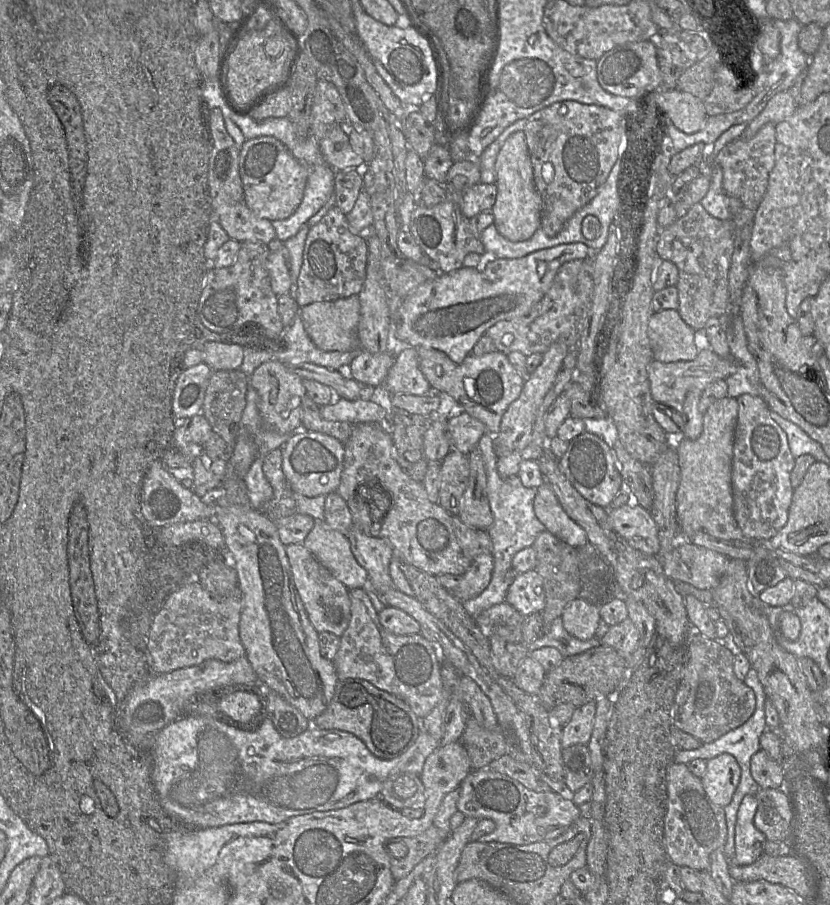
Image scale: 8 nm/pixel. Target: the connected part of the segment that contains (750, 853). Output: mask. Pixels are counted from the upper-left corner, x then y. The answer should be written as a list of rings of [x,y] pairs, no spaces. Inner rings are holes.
[[[745,795],[739,805],[735,824],[735,852],[733,862],[739,866],[754,863],[763,853],[765,835],[754,825],[757,809],[755,795]]]

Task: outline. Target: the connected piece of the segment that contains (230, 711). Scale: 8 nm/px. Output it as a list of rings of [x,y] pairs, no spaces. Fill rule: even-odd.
[[[237,690],[225,695],[219,701],[220,710],[230,717],[239,729],[243,728],[260,710],[260,697],[250,691]]]

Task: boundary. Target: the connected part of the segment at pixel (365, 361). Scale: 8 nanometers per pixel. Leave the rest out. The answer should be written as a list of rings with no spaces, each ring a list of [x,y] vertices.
[[[362,350],[346,369],[353,379],[365,386],[379,386],[394,364],[395,357],[390,352],[372,354]]]

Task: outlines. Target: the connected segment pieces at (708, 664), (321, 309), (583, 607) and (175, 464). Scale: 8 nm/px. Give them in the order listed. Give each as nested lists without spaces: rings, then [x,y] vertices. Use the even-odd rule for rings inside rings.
[[[690,625],[686,645],[689,650],[689,659],[672,706],[672,724],[692,735],[702,744],[709,743],[742,725],[751,717],[755,710],[755,696],[753,690],[739,680],[733,672],[734,648],[729,643],[702,636]]]
[[[352,295],[333,301],[314,302],[300,308],[304,328],[313,343],[324,351],[350,351],[358,348],[357,329],[360,320],[360,300]]]
[[[582,598],[571,601],[563,610],[561,619],[569,635],[579,640],[589,640],[596,637],[600,606],[588,603]]]
[[[202,413],[177,421],[171,444],[161,458],[162,464],[168,470],[190,468],[212,432]]]

